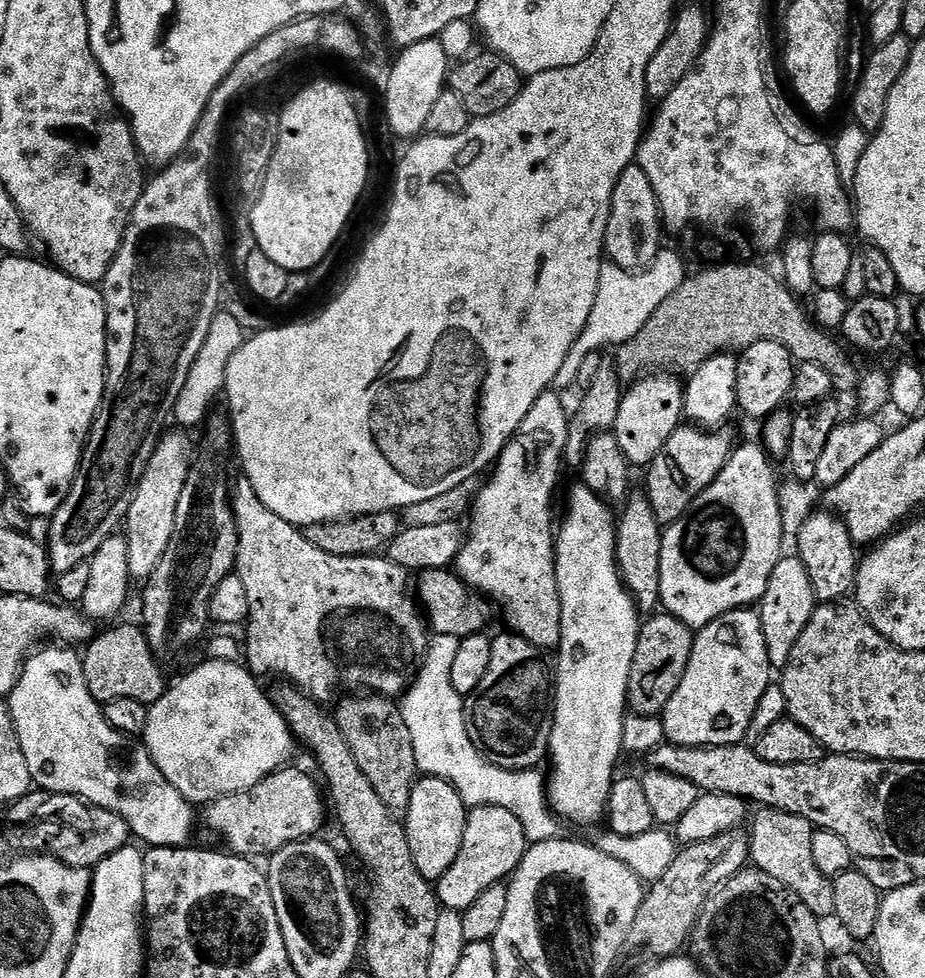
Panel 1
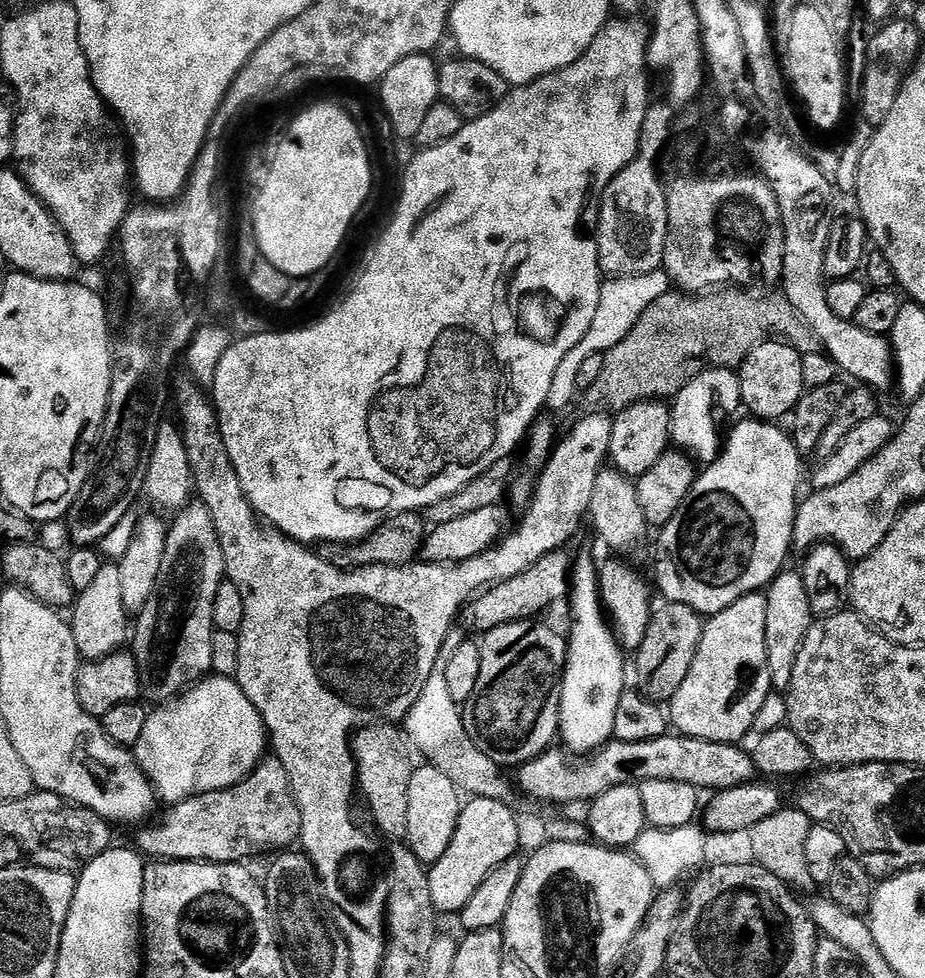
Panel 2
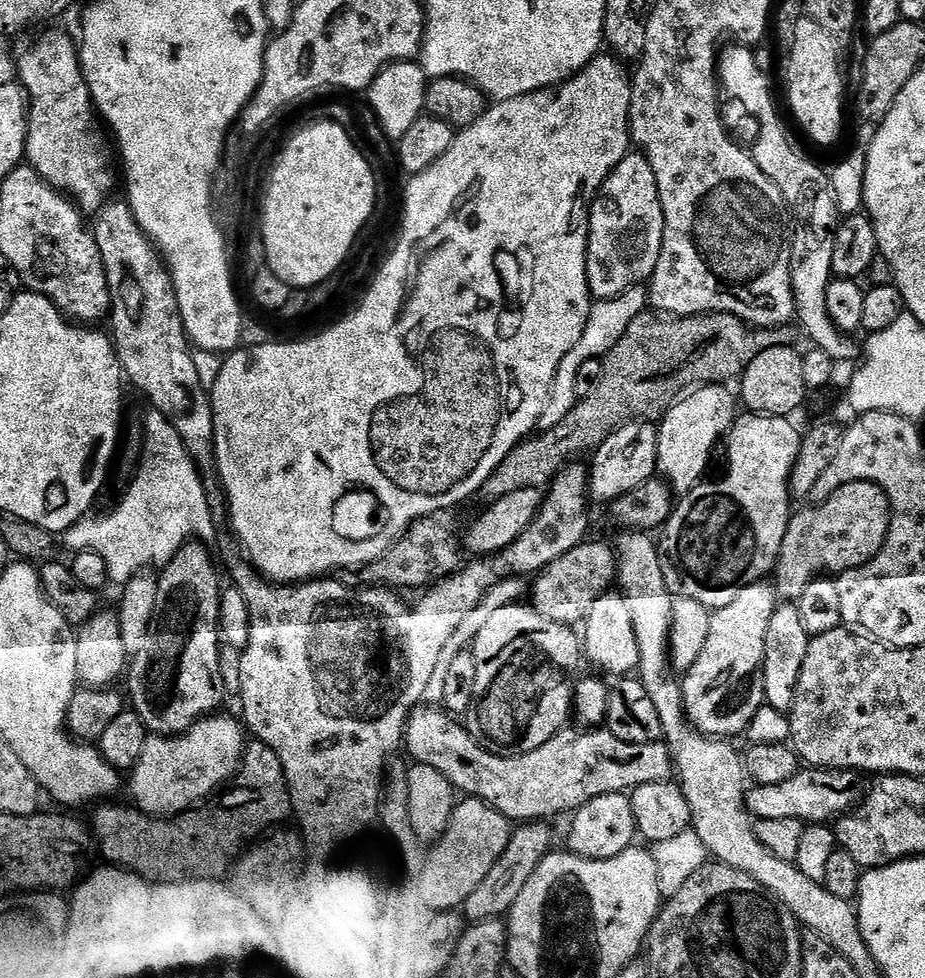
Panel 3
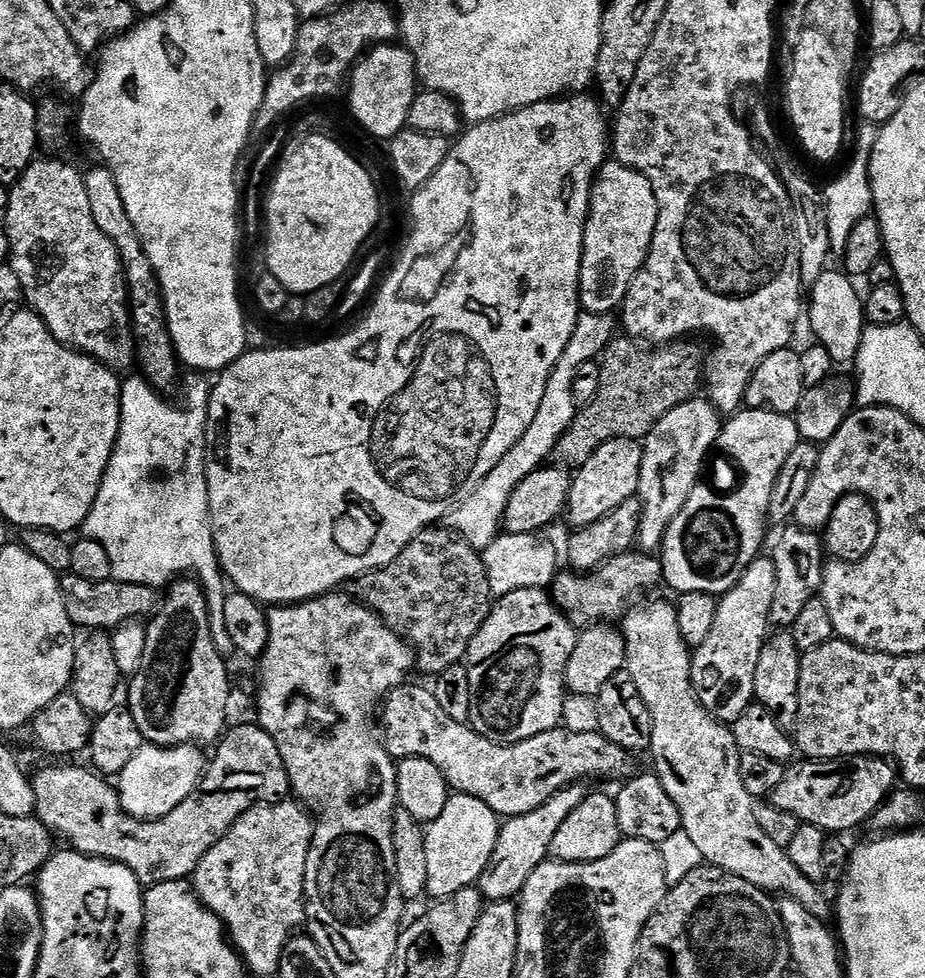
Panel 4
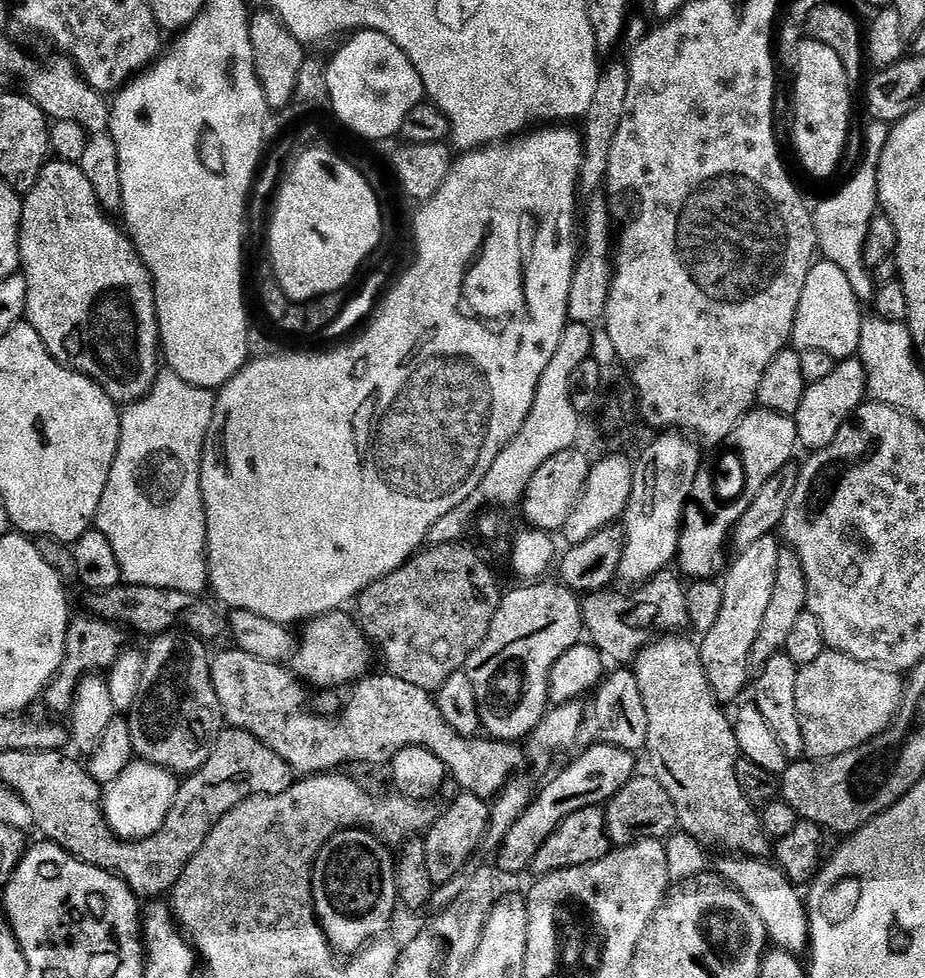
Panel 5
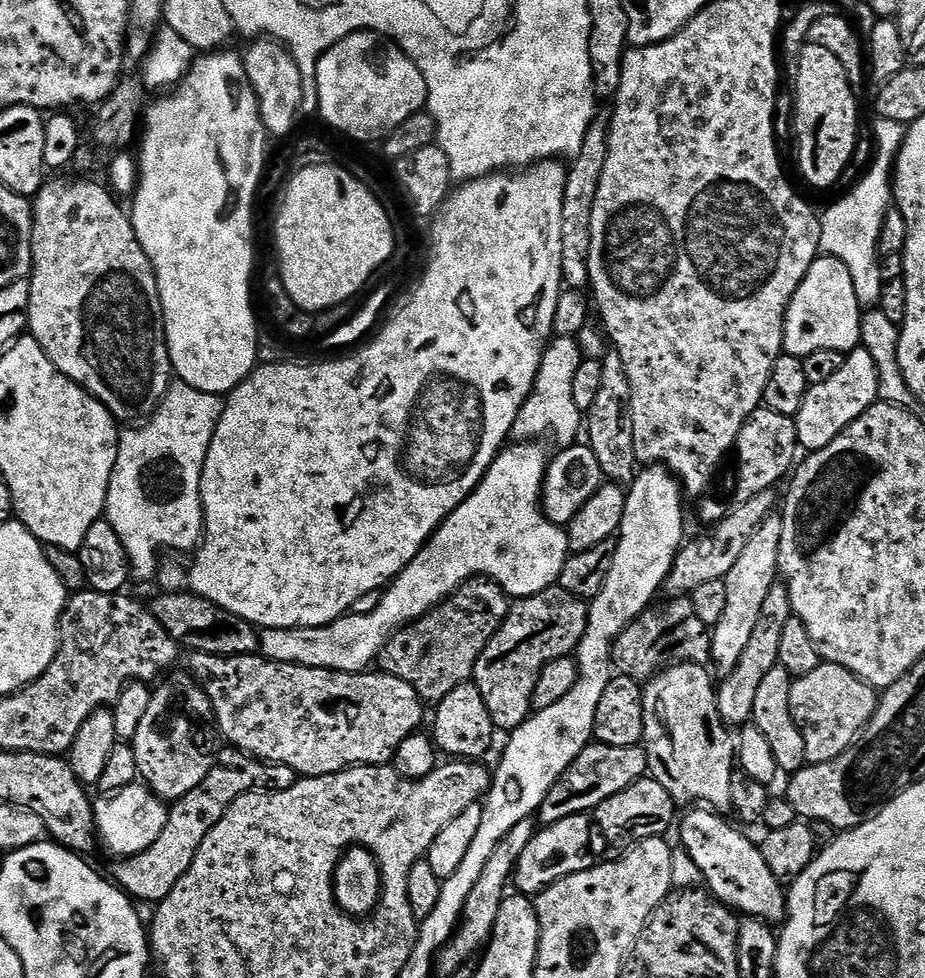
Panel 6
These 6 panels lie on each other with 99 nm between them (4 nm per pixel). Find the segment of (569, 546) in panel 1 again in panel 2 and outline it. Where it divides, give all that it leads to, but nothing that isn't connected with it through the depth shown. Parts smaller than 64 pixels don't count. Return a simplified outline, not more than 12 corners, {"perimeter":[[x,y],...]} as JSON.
{"perimeter":[[576,556],[560,730],[572,754],[613,739],[625,653]]}

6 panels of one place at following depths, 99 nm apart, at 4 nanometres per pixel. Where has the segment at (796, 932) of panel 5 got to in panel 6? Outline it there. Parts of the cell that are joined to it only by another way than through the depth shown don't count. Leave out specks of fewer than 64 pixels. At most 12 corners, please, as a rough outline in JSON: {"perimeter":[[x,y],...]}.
{"perimeter":[[696,806],[678,844],[707,891],[741,917],[779,925],[786,888],[760,844]]}

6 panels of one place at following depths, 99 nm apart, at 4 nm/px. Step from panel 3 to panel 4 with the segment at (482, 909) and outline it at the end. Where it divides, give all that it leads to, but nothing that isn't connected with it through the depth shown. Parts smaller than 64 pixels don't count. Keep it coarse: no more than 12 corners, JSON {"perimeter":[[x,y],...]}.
{"perimeter":[[583,783],[501,823],[480,876],[485,901],[511,900],[549,859]]}

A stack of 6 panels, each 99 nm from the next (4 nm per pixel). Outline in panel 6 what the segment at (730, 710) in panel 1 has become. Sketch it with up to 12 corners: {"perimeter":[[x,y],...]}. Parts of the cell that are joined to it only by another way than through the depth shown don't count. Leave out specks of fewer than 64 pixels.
{"perimeter":[[782,519],[754,530],[723,579],[711,667],[729,676],[778,583]]}

